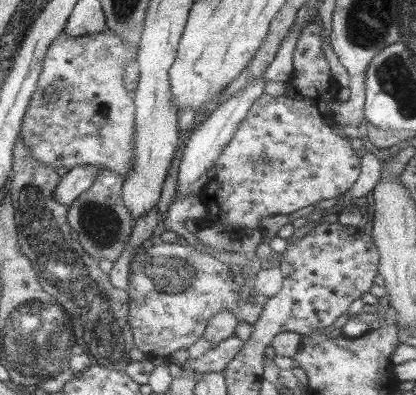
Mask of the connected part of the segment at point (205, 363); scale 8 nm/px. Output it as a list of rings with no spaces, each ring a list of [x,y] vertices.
[[[233,335],[207,349],[197,359],[187,359],[186,364],[181,367],[202,373],[222,372],[227,363],[239,352],[241,346],[241,339]]]

